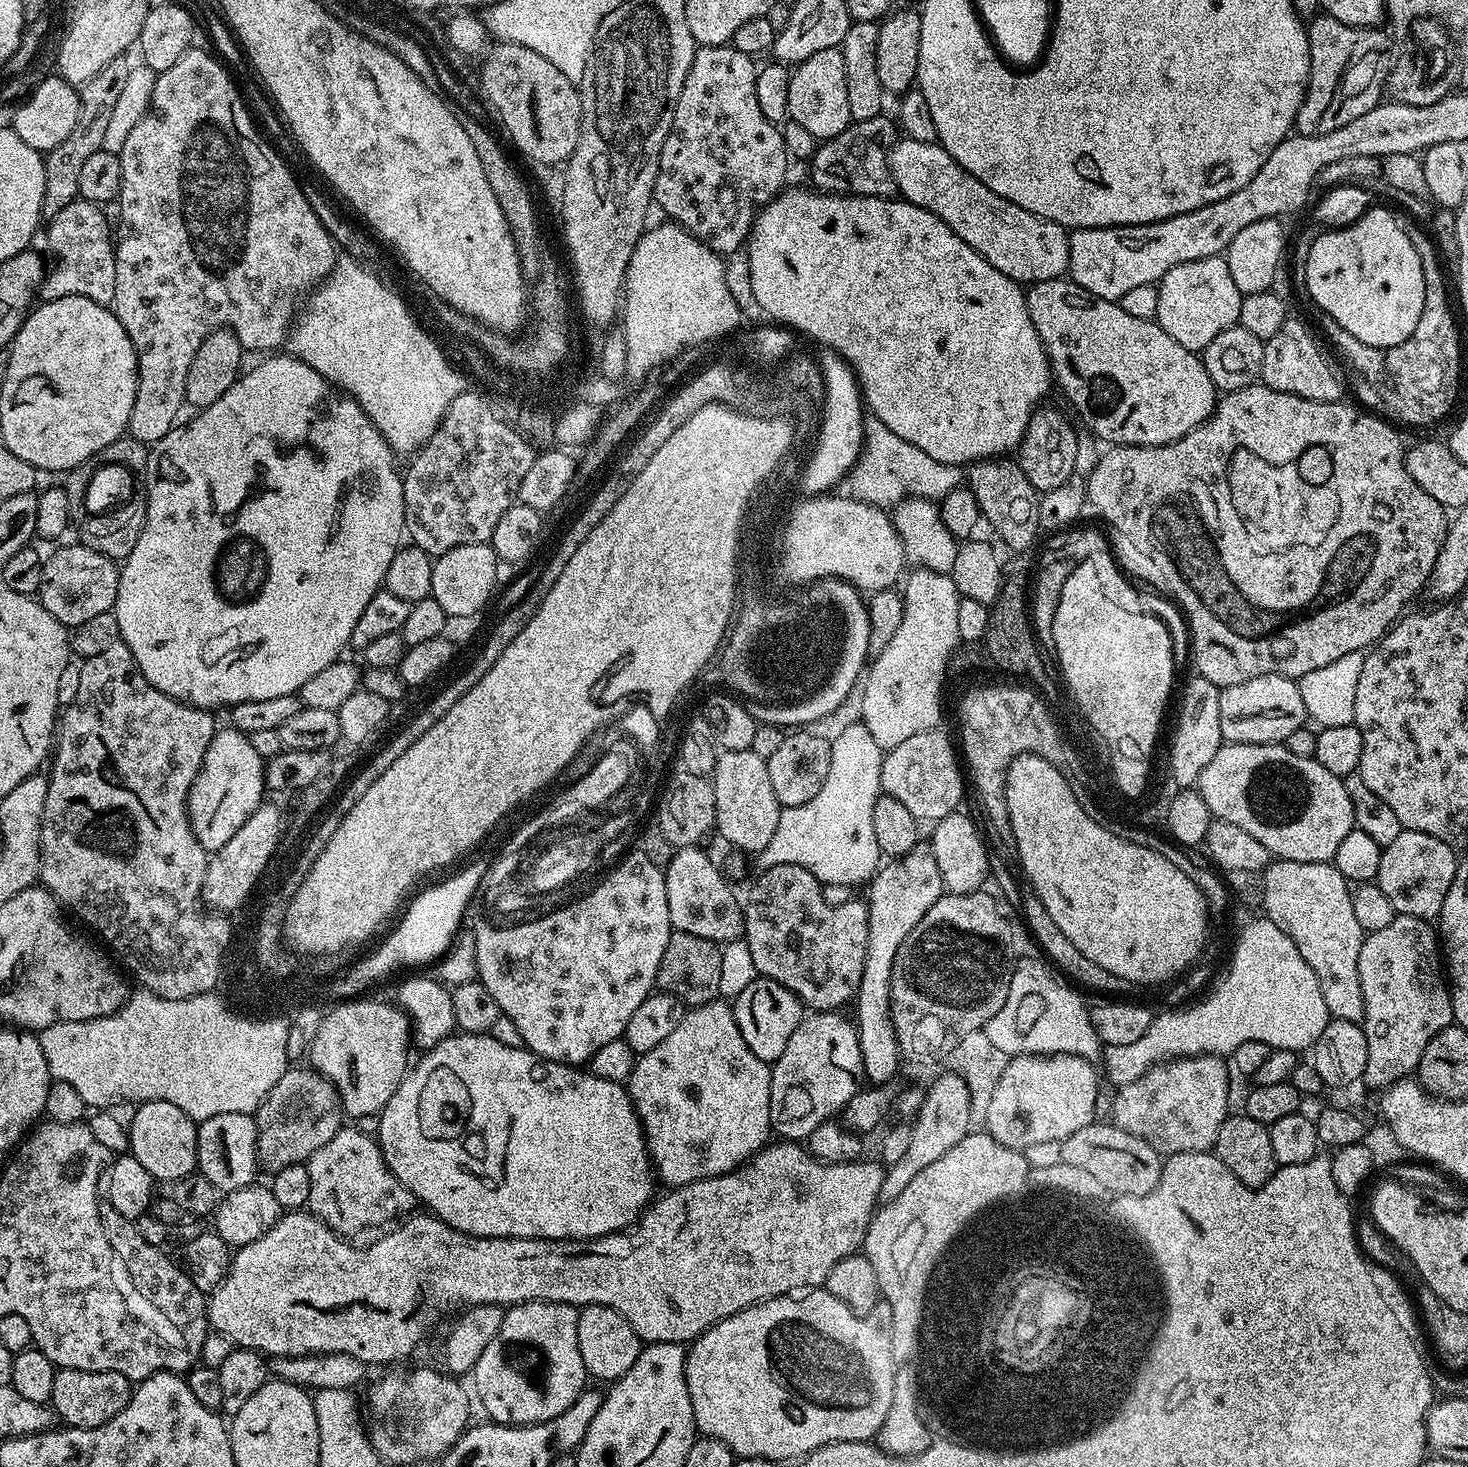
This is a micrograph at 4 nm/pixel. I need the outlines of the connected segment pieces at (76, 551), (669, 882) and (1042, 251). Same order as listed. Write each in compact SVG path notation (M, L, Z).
M73 542L44 560L38 599L40 605L50 610L54 618L58 618L58 622L75 630L79 624L88 624L98 619L103 612L111 613L115 609L119 581L117 561L82 543Z
M692 845L679 848L664 869L664 881L667 892L667 912L670 914L672 927L677 932L695 934L708 941L726 944L739 941L744 932L744 908L739 904L731 886L726 882L713 860L704 852L705 849Z
M897 139L888 149L888 165L903 199L946 222L966 246L982 254L994 270L1002 270L1017 284L1031 286L1043 280L1061 279L1067 273L1070 246L1065 228L994 194L990 186L958 166L939 143Z

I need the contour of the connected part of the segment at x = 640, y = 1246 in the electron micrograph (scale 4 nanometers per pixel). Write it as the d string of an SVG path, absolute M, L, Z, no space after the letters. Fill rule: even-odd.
M769 1143L743 1166L725 1172L722 1176L706 1178L693 1184L683 1184L680 1188L665 1191L666 1194L661 1200L659 1197L655 1203L640 1213L640 1219L631 1228L623 1232L612 1232L608 1236L599 1236L593 1240L523 1240L509 1236L468 1236L465 1232L459 1232L457 1228L451 1228L445 1220L440 1220L427 1211L420 1210L401 1219L395 1225L397 1228L393 1232L386 1233L381 1240L374 1241L368 1249L364 1249L347 1244L344 1241L347 1239L341 1233L335 1232L333 1228L327 1228L311 1212L288 1210L281 1215L280 1221L273 1228L266 1230L266 1234L262 1234L262 1238L235 1249L232 1264L228 1267L223 1284L219 1284L215 1292L207 1297L208 1322L211 1331L227 1336L235 1347L252 1348L268 1358L311 1356L333 1352L334 1354L350 1354L362 1361L365 1366L392 1364L395 1360L410 1355L419 1346L420 1339L428 1328L428 1316L420 1312L420 1304L425 1304L432 1312L448 1312L451 1308L460 1310L474 1304L511 1306L525 1304L528 1300L545 1300L577 1306L601 1304L622 1314L622 1318L626 1318L626 1322L630 1322L630 1326L639 1334L641 1341L649 1344L691 1342L707 1328L713 1328L717 1320L725 1320L726 1317L733 1316L751 1304L775 1300L778 1296L796 1294L801 1290L819 1289L824 1279L830 1274L830 1270L834 1270L834 1266L838 1266L842 1258L853 1255L864 1243L868 1224L878 1207L885 1169L879 1163L867 1164L867 1159L864 1158L847 1164L827 1164L825 1160L817 1160L807 1147L799 1143L776 1143L780 1144Z

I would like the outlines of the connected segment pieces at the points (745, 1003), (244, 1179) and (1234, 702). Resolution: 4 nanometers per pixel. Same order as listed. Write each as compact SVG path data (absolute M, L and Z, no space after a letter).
M755 979L737 994L736 1000L734 999L732 1004L732 1013L738 1022L738 1030L742 1030L742 1038L746 1038L746 1046L750 1046L750 1050L754 1050L754 1054L758 1054L758 1058L762 1058L771 1066L776 1063L778 1058L782 1058L782 1050L786 1050L786 1042L790 1042L794 1030L798 1030L798 1026L804 1021L806 1009L794 993L786 990L786 986L773 980Z
M214 1114L214 1118L199 1121L198 1158L196 1167L199 1175L205 1176L216 1188L217 1193L242 1190L242 1186L257 1179L256 1117L252 1114Z
M1266 674L1223 689L1218 718L1227 743L1282 744L1294 730L1305 727L1308 711L1302 702L1299 683L1293 677Z

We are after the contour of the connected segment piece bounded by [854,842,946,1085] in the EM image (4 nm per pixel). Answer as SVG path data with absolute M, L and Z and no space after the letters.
M917 842L906 854L889 859L872 877L866 891L866 966L856 991L854 1023L858 1032L858 1046L862 1050L864 1075L873 1085L883 1085L895 1079L893 1076L902 1065L898 1038L892 1025L890 978L894 958L898 958L898 946L906 942L906 934L910 934L910 930L922 922L926 910L930 910L930 906L934 906L934 902L938 902L938 898L946 892L942 870L938 870L931 843Z

